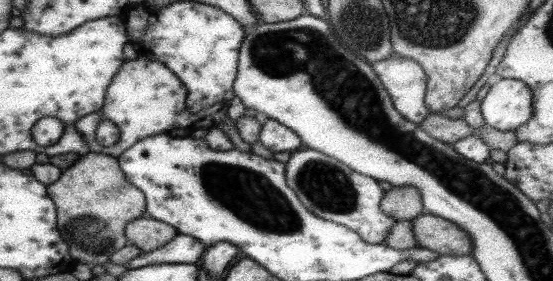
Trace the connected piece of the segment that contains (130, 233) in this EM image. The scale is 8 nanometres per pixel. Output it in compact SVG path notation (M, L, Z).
M143 216L126 224L124 232L127 244L141 249L143 253L165 245L176 234L172 226Z

